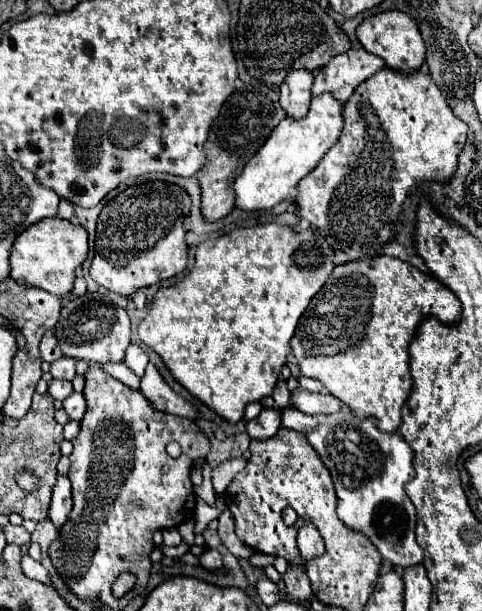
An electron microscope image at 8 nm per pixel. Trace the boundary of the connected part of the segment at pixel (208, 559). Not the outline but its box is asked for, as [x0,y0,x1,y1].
[199,550,223,570]

